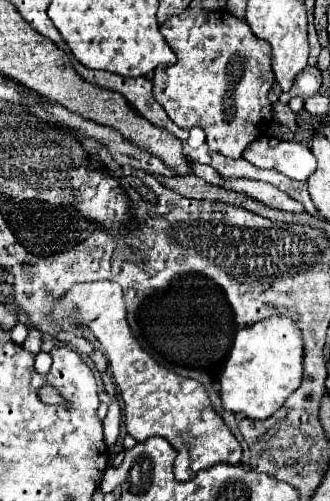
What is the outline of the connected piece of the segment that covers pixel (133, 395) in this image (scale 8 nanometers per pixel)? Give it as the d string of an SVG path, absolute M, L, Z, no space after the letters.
M99 280L99 282L89 282L89 284L75 284L69 294L65 294L53 308L53 316L55 318L75 318L79 324L85 324L101 342L103 352L109 360L115 384L119 388L119 394L123 398L125 426L128 434L131 434L137 442L147 440L151 436L163 436L167 438L175 450L179 452L177 460L175 460L175 478L181 482L193 480L195 474L199 470L207 470L211 466L215 466L217 462L227 462L227 464L239 464L241 460L241 444L237 442L237 438L231 434L231 430L227 428L227 424L223 422L223 418L215 412L207 390L203 384L199 384L193 378L181 378L169 370L165 370L163 366L159 366L157 362L153 362L153 358L149 358L149 354L139 346L137 338L133 338L133 332L127 324L127 306L123 302L123 290L117 282L109 282L109 280Z

